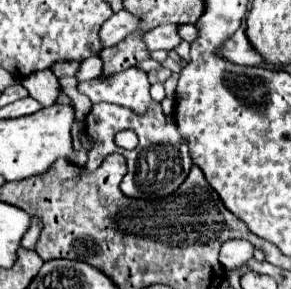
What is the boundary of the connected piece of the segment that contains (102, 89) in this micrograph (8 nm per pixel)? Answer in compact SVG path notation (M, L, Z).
M138 67L114 73L110 77L98 77L90 81L80 81L78 91L84 93L92 103L116 103L144 115L152 103L150 83L146 73Z

